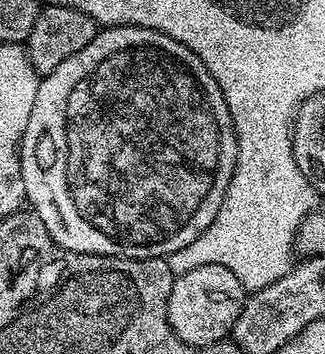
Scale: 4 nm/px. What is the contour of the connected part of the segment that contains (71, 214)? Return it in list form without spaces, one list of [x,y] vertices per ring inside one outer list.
[[[110,26],[101,29],[94,40],[82,48],[82,52],[74,52],[70,60],[62,60],[58,68],[43,75],[38,84],[38,96],[34,96],[34,108],[26,124],[26,132],[20,141],[24,197],[30,210],[41,218],[49,236],[70,252],[105,254],[107,257],[164,258],[178,252],[178,248],[186,248],[195,238],[202,236],[202,232],[210,228],[214,216],[218,216],[218,208],[222,208],[237,156],[236,133],[232,127],[230,108],[226,108],[222,88],[218,88],[214,76],[210,76],[206,64],[202,64],[202,60],[198,60],[198,56],[194,56],[186,44],[141,26]]]

